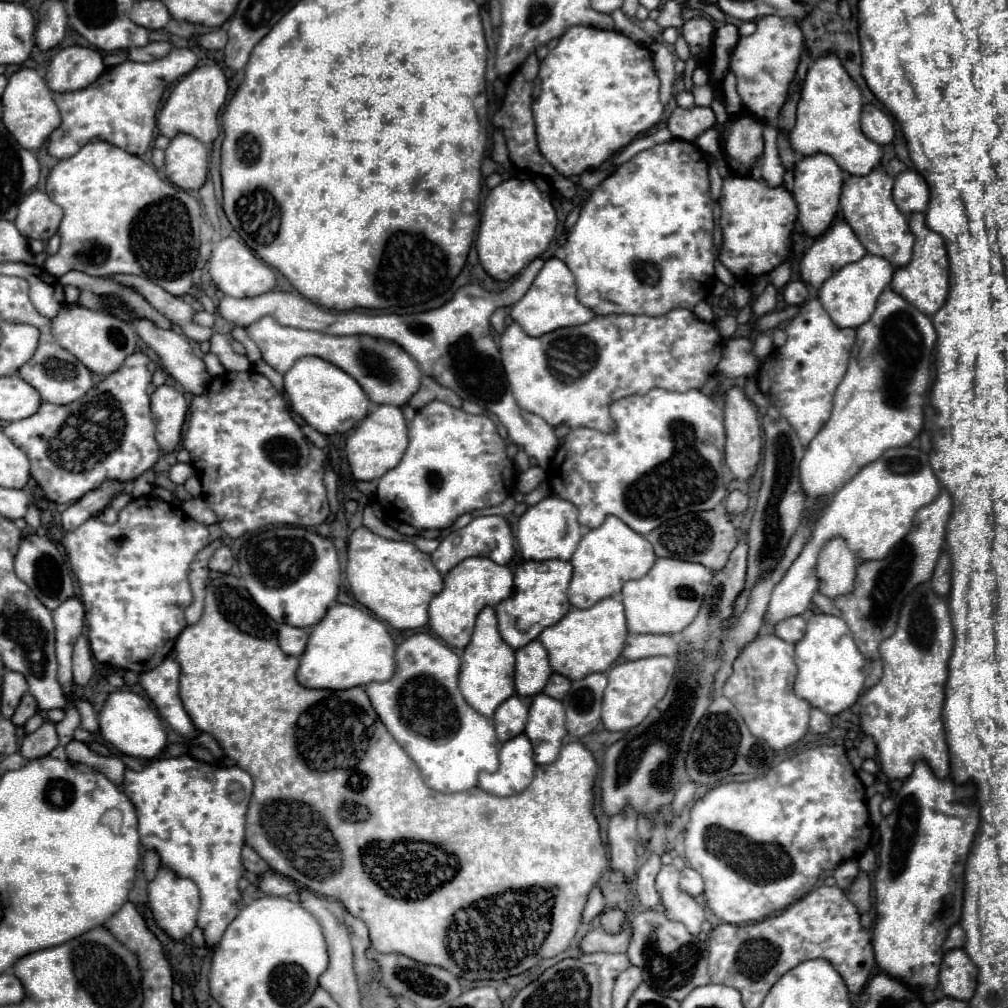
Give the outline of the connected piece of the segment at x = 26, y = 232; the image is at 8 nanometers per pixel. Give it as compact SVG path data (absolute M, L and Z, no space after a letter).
M32 191L22 199L18 207L18 219L14 221L18 231L28 239L48 241L62 221L62 209L44 191Z

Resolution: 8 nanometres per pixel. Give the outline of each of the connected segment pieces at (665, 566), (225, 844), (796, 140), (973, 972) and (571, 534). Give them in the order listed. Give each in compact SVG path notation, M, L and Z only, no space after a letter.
M656 559L654 567L636 581L626 581L622 589L622 603L630 633L682 633L698 613L702 597L710 585L712 571L700 563L686 563L678 559Z
M190 755L156 759L146 763L146 771L126 771L124 775L124 793L136 807L138 815L138 831L142 845L146 849L154 849L160 853L160 861L166 863L172 871L182 877L194 879L200 889L200 913L198 913L198 927L204 929L206 943L216 945L230 921L238 915L240 903L240 889L238 879L242 877L242 861L240 849L244 845L244 821L248 801L252 797L252 777L242 771L240 767L226 767L216 763L204 763Z
M836 55L816 59L802 85L796 125L790 133L792 151L804 157L818 155L818 151L822 151L830 155L842 167L842 171L850 175L868 175L880 163L882 147L860 131L862 105L862 93L842 67L840 59Z
M954 949L944 955L940 967L940 987L946 997L968 1001L976 987L978 969L970 963L964 949Z
M546 497L540 503L526 509L518 521L519 551L524 559L544 561L544 559L570 559L582 539L582 527L578 523L578 509L574 503L560 497Z

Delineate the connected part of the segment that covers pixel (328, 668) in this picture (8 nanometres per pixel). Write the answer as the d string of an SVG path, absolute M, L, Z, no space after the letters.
M336 603L324 619L312 627L306 651L300 657L296 679L308 689L350 689L394 675L394 647L386 625L366 611Z

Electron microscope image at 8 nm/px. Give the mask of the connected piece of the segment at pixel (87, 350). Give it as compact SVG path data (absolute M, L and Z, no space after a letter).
M64 305L62 311L52 319L54 341L70 351L78 361L82 361L92 373L110 375L116 371L122 361L136 351L138 337L130 323L116 319L102 311L92 311L82 305Z

